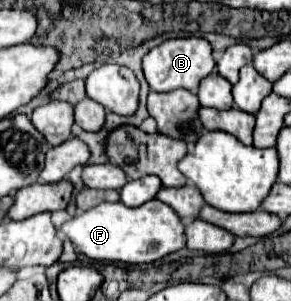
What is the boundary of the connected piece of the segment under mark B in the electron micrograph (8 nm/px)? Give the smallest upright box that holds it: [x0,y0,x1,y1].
[143,36,215,92]

